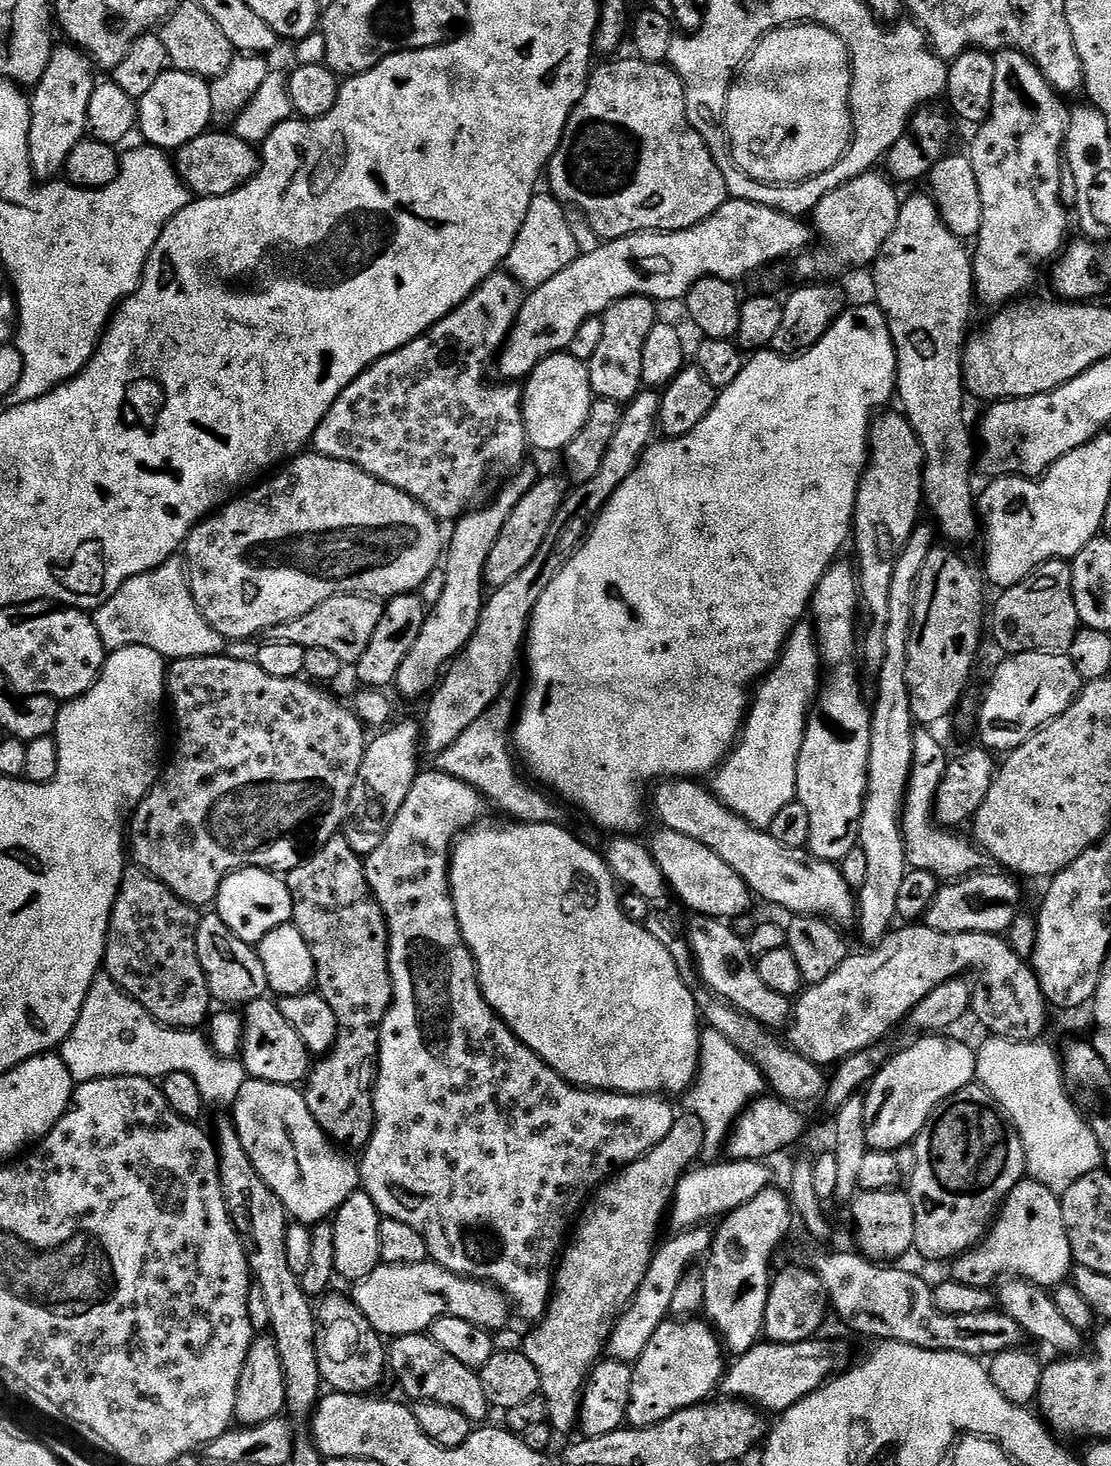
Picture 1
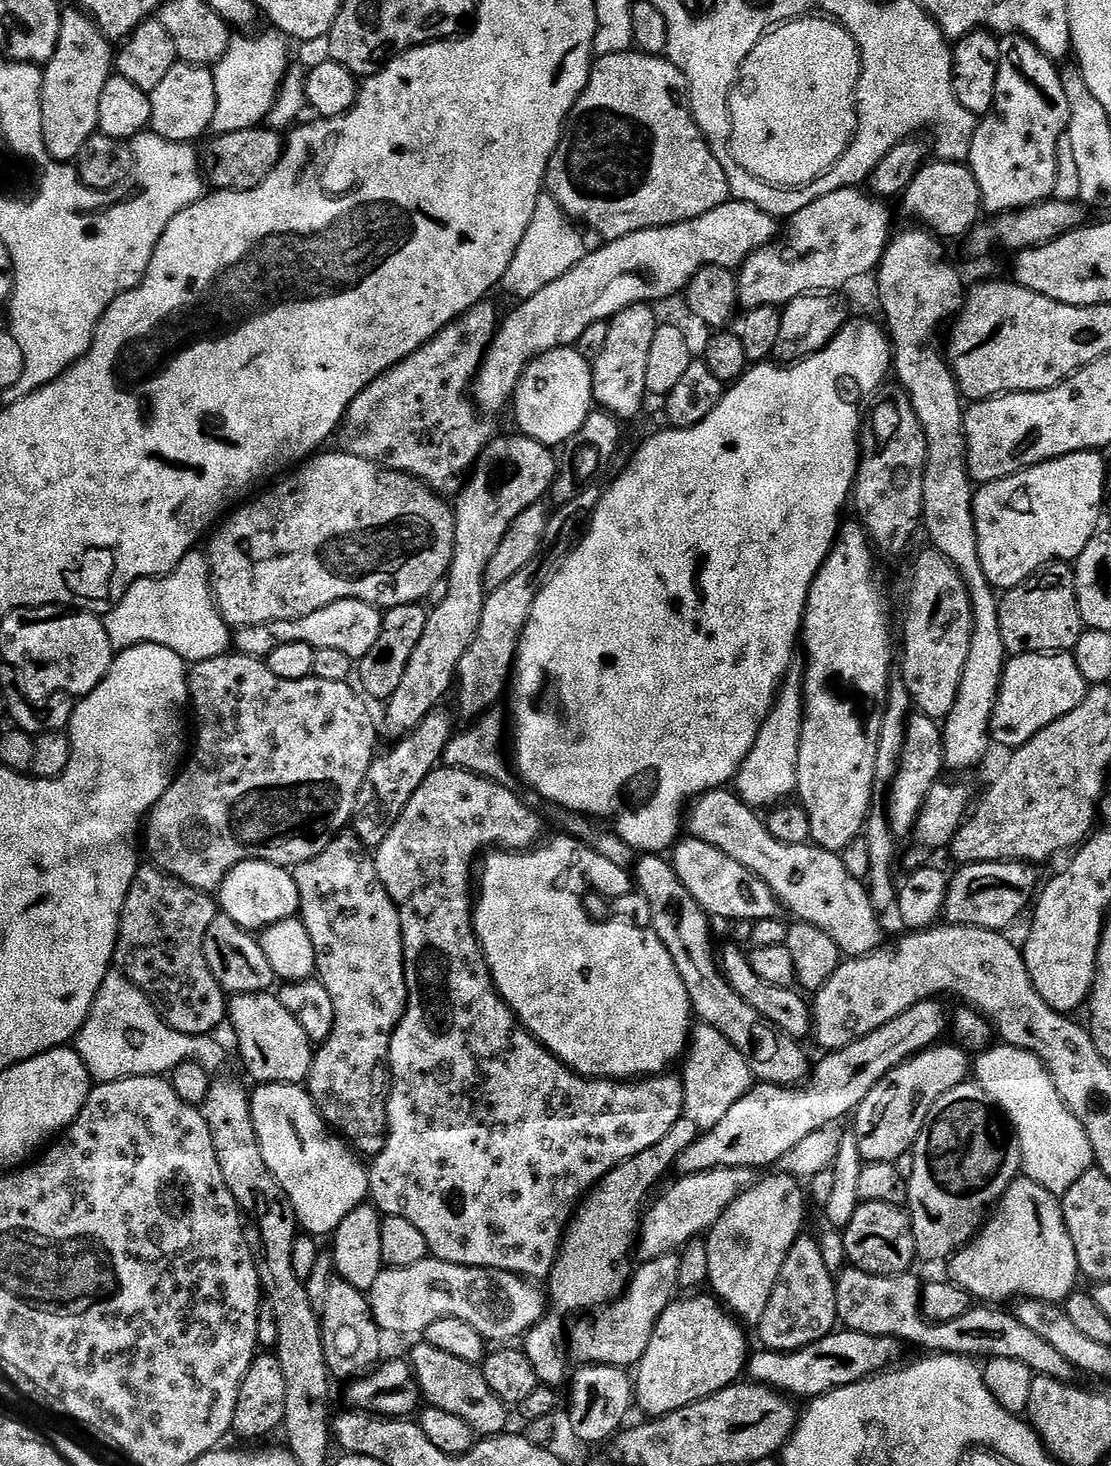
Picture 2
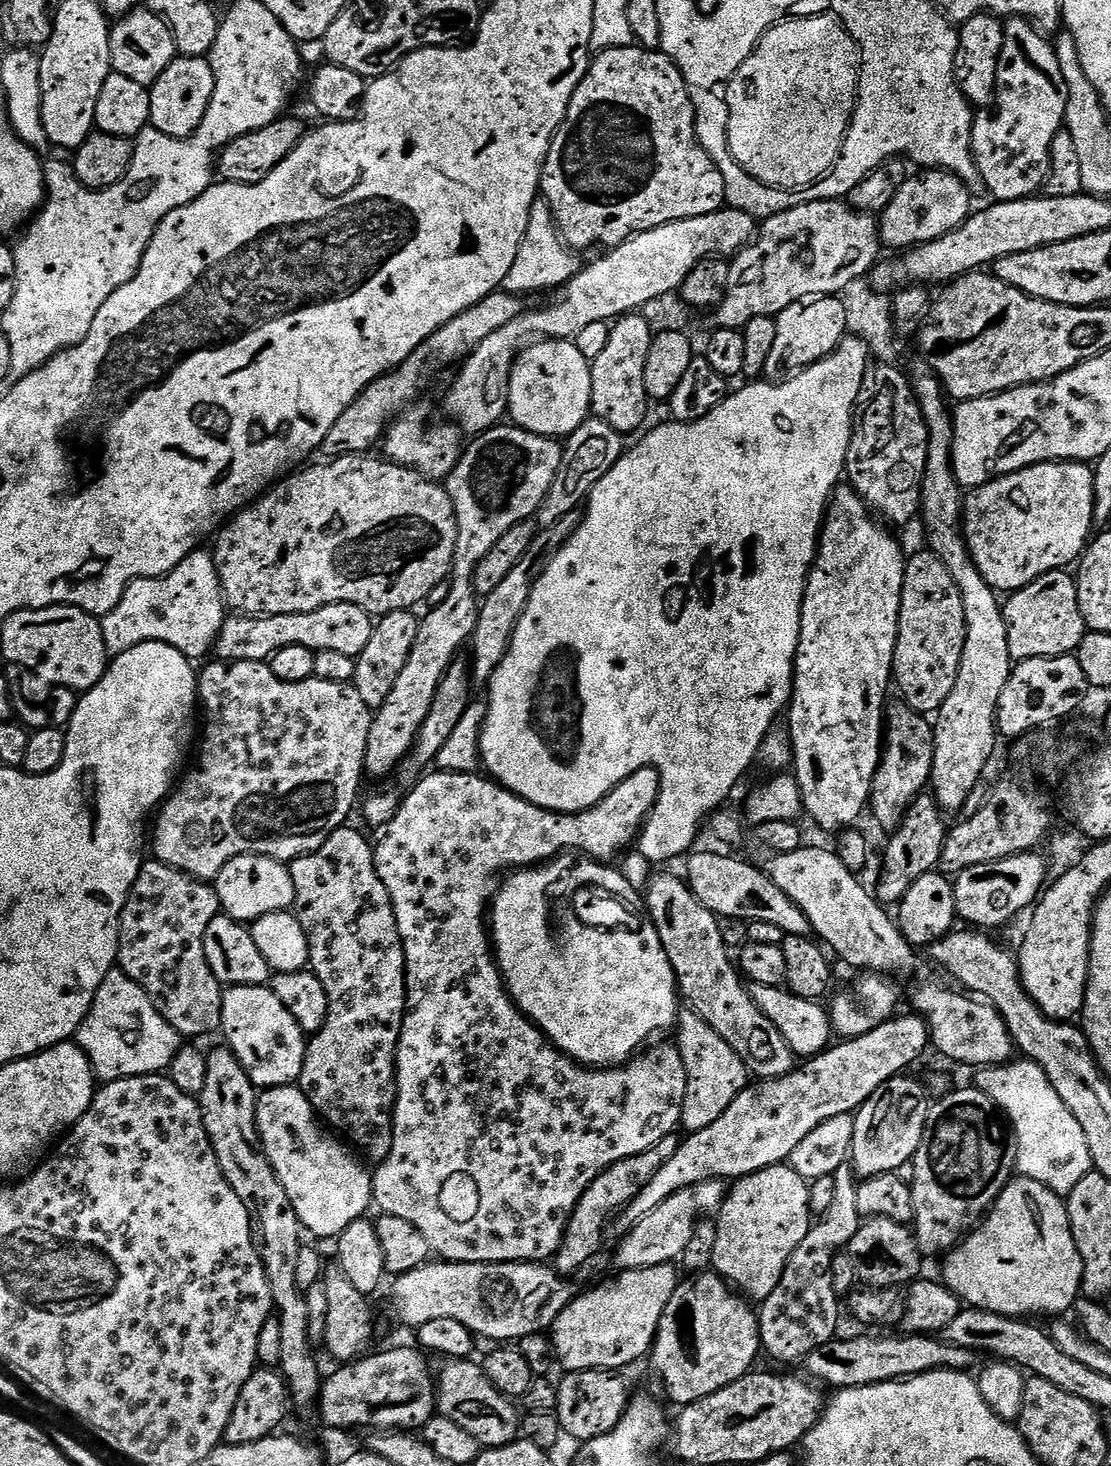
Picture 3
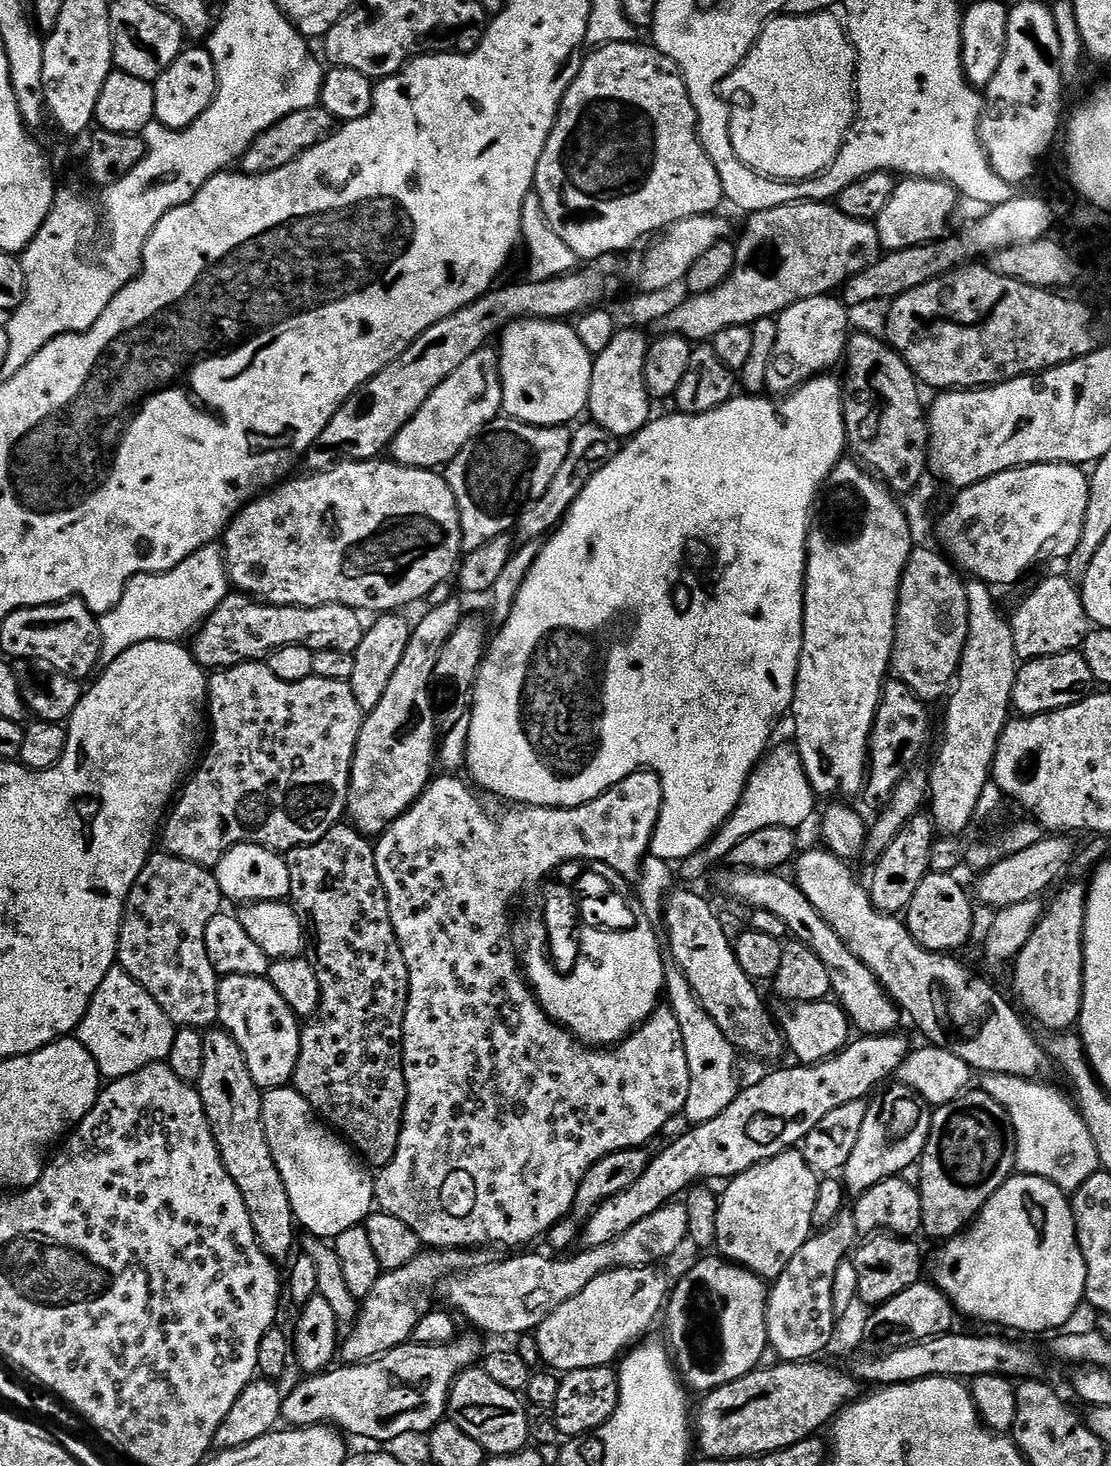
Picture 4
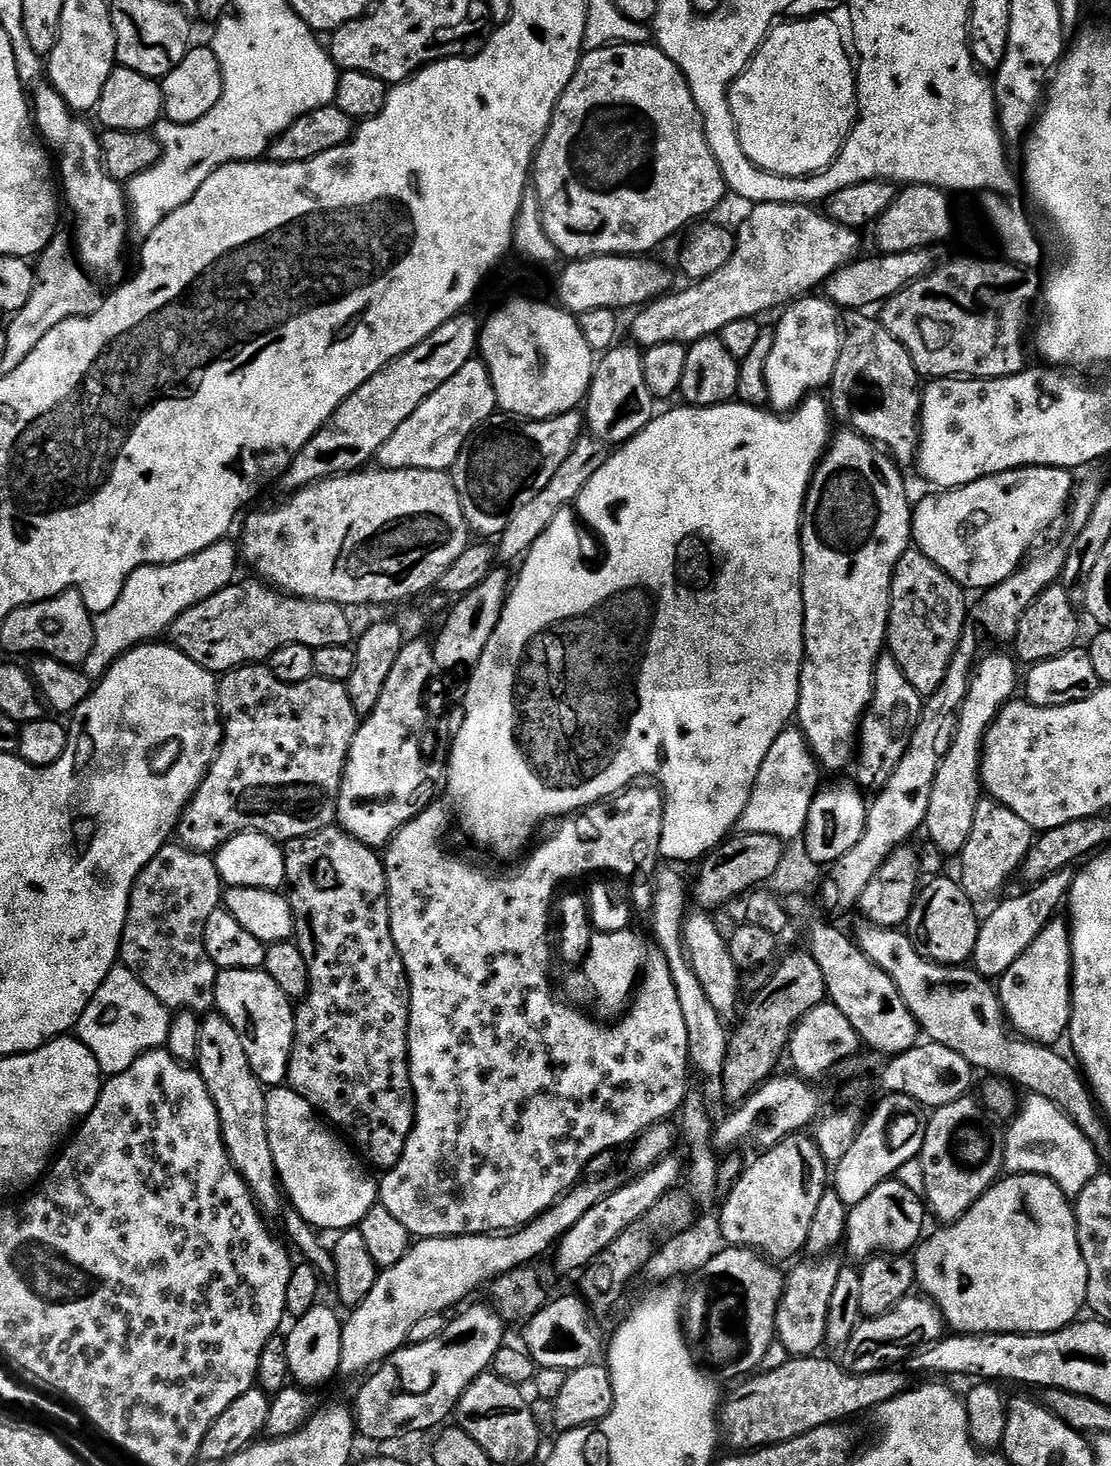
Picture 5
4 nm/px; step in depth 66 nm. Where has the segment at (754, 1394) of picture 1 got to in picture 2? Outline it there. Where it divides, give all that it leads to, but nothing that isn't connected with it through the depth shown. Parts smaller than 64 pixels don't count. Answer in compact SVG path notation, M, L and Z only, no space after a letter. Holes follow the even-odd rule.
M847 1330L831 1332L826 1338L793 1352L753 1351L746 1365L746 1376L751 1383L764 1384L789 1397L815 1398L834 1392L842 1386L857 1384L868 1377L891 1369L900 1356L901 1341L889 1336L871 1336Z

